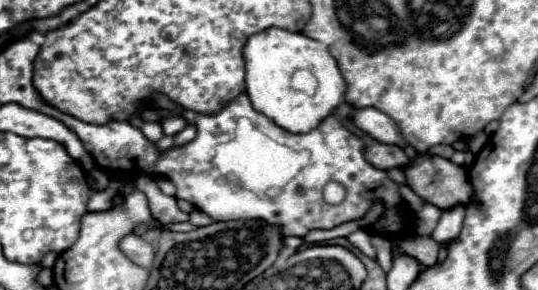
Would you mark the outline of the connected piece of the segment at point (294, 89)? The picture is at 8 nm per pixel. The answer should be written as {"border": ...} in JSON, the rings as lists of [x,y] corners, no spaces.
{"border":[[[265,29],[247,39],[245,55],[245,85],[253,107],[271,117],[281,129],[291,133],[309,133],[319,127],[333,111],[347,91],[347,83],[339,73],[337,61],[329,53],[329,45],[313,41],[303,33],[285,29]]]}

